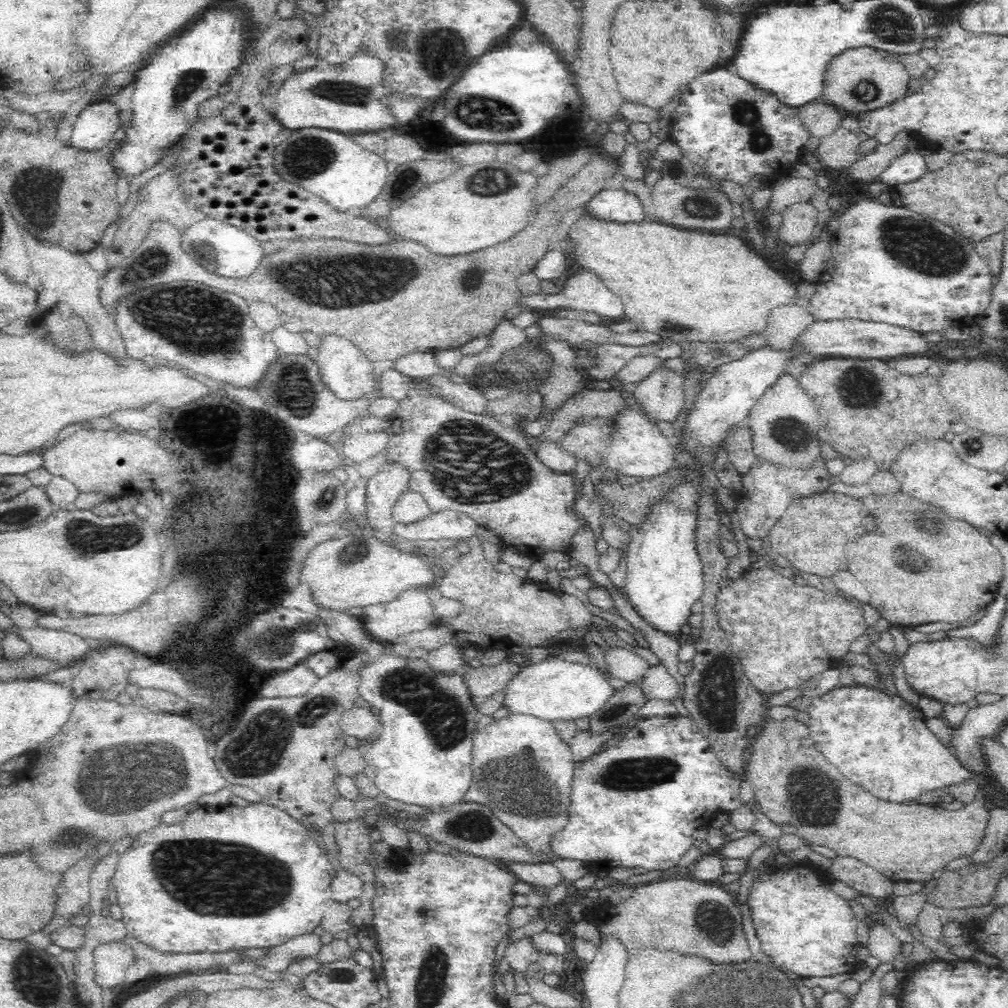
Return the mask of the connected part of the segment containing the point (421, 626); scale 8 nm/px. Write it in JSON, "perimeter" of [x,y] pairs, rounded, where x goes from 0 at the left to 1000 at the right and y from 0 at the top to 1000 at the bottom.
{"perimeter":[[[427,583],[427,585],[423,586],[407,584],[399,588],[393,595],[361,599],[361,601],[355,601],[352,606],[361,612],[364,624],[369,627],[371,631],[377,631],[378,635],[393,636],[397,629],[421,625],[435,616],[429,607],[427,598],[425,598],[425,593],[427,593],[431,587],[434,587],[431,583]]]}

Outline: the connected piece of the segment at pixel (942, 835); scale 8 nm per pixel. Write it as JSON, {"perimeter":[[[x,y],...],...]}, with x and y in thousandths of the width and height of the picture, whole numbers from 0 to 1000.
{"perimeter":[[[786,706],[785,710],[774,715],[759,710],[746,742],[739,772],[745,776],[753,804],[773,818],[784,817],[790,820],[792,830],[798,830],[809,838],[822,840],[832,849],[847,850],[867,860],[886,875],[917,876],[928,863],[938,859],[945,852],[956,847],[962,848],[975,831],[980,801],[974,798],[974,792],[968,792],[968,796],[954,799],[950,804],[938,804],[933,797],[875,794],[873,790],[867,790],[865,786],[843,776],[834,763],[831,764],[817,748],[813,748],[803,727],[803,719],[792,714]]]}

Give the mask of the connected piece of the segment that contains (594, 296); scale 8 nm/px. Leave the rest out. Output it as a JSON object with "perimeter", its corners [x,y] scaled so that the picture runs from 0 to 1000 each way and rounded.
{"perimeter":[[[576,267],[573,272],[567,273],[560,280],[560,283],[561,287],[559,291],[541,292],[537,288],[534,292],[516,292],[509,304],[520,305],[522,307],[554,307],[556,305],[564,304],[565,306],[571,306],[573,308],[591,310],[597,314],[620,315],[620,306],[617,297],[613,296],[589,270]]]}

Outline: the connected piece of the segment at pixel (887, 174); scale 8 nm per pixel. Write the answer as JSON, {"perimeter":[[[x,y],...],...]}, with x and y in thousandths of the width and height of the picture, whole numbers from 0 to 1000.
{"perimeter":[[[899,150],[885,157],[885,162],[877,169],[872,179],[880,184],[895,183],[895,181],[905,181],[921,171],[916,154]]]}

